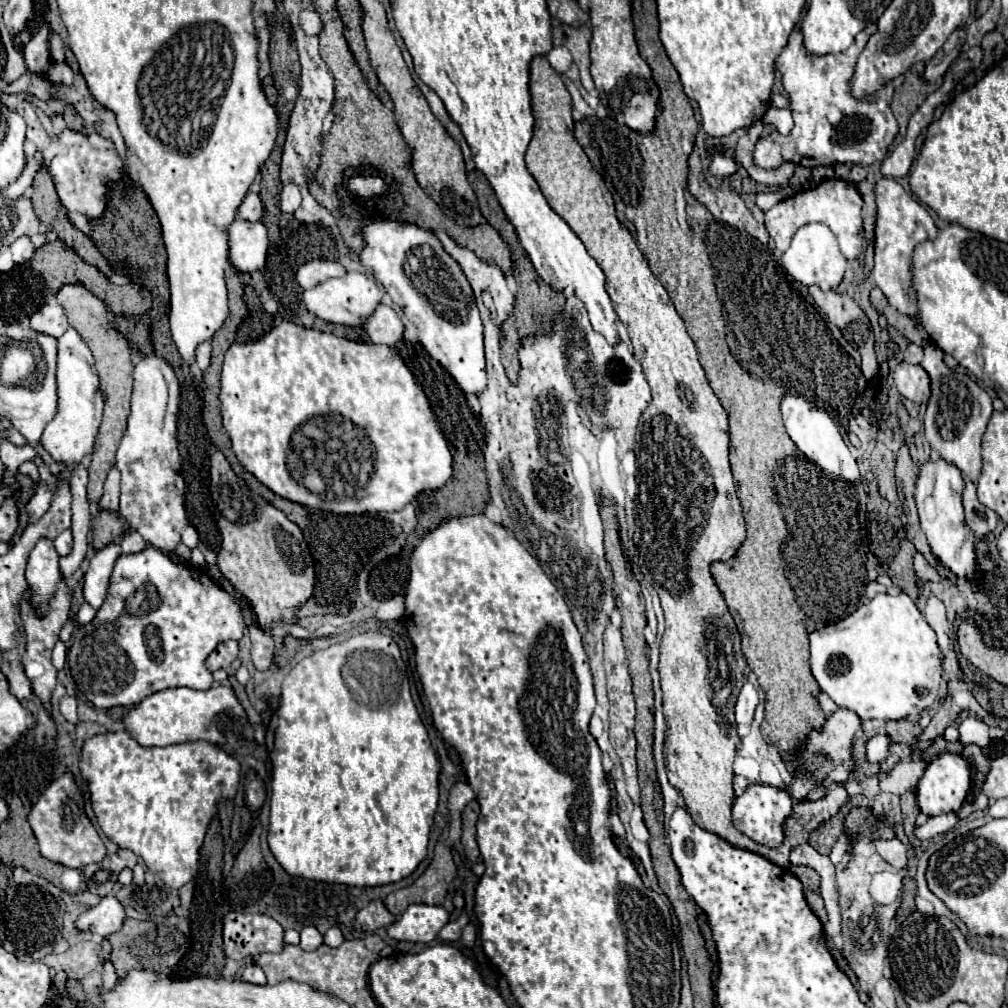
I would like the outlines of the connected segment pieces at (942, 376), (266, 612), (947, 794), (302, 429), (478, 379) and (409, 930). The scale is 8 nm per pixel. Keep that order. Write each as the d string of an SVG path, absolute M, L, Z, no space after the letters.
M924 344L924 360L920 366L930 374L932 396L924 414L924 434L930 446L950 464L958 466L966 480L978 482L982 474L982 436L992 418L992 398L968 374L950 370L942 360L942 350Z
M216 450L210 460L210 484L212 502L216 504L220 518L218 530L222 534L222 550L218 552L220 572L240 590L252 604L258 624L264 628L272 620L294 620L294 608L302 606L314 592L316 572L308 544L302 530L284 518L268 500L252 492L246 482L234 474L224 454Z
M952 752L938 754L932 762L928 762L926 772L920 778L916 788L916 800L918 800L920 812L924 812L926 816L942 816L942 814L958 812L972 790L972 774L974 774L972 764L964 756L952 754Z
M282 322L280 326L272 328L266 336L262 336L258 342L248 342L248 344L234 342L226 352L220 382L222 382L222 390L220 390L222 422L230 434L232 448L234 448L240 464L248 472L252 472L264 486L268 486L274 494L278 494L282 498L288 498L292 502L298 502L298 504L304 504L310 508L334 512L334 514L396 512L396 510L402 510L418 492L442 488L448 482L448 478L452 476L452 454L450 454L448 442L444 440L444 436L434 420L428 398L416 384L412 372L402 362L402 358L388 346L350 342L350 340L338 338L334 334L324 334L320 330L308 330L308 328L292 324L292 322Z
M374 218L364 228L366 248L360 252L362 264L380 280L392 300L402 306L408 320L418 328L418 340L426 352L438 360L450 376L458 382L464 394L480 394L486 386L486 366L484 366L484 344L482 344L482 320L474 302L472 288L460 270L460 266L442 250L438 238L414 224Z
M412 904L406 908L406 912L400 918L396 918L392 926L388 926L386 932L394 940L432 942L446 922L448 922L448 912L442 906Z

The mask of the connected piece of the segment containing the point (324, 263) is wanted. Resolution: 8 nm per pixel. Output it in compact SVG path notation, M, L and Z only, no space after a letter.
M312 260L312 262L306 262L304 266L298 268L298 274L296 274L296 280L298 284L308 290L308 288L314 288L316 284L328 280L328 278L334 278L334 276L344 276L346 270L338 264L338 262L332 262L332 260Z

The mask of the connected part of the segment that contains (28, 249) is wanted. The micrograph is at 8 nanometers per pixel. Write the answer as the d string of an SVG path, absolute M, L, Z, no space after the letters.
M22 236L22 238L18 238L12 246L10 246L10 250L12 250L12 254L14 254L14 262L16 264L22 264L22 262L28 262L30 258L32 258L32 254L34 254L34 244L32 244L32 240L28 238L28 236Z

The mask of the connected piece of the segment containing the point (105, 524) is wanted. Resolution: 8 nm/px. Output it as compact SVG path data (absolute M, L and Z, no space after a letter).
M100 510L100 514L92 522L92 544L96 550L112 544L118 540L120 534L124 534L124 518L120 512L110 512L110 510Z

